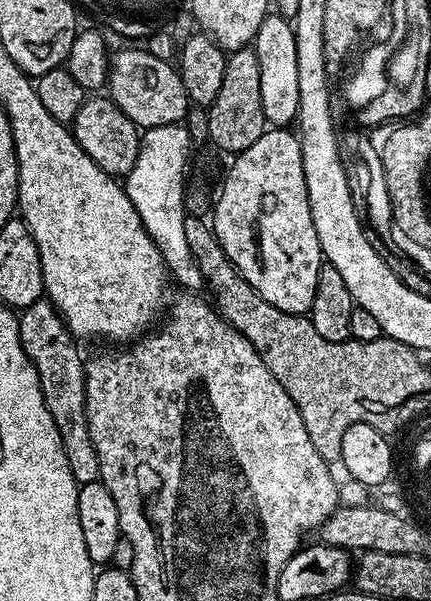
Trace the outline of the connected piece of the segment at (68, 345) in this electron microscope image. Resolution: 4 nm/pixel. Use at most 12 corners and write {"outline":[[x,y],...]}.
{"outline":[[41,297],[18,318],[70,473],[95,483],[77,340]]}

